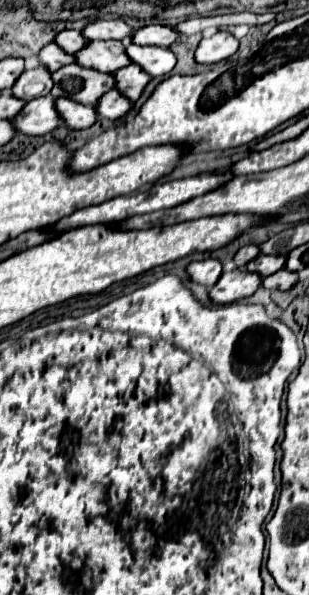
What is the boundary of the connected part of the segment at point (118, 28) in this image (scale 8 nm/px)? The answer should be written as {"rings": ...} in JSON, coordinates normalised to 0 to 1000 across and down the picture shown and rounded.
{"rings":[[[317,34],[285,40],[265,50],[272,64],[285,67],[401,67],[401,64],[427,64],[434,50],[401,37],[401,34]]]}

